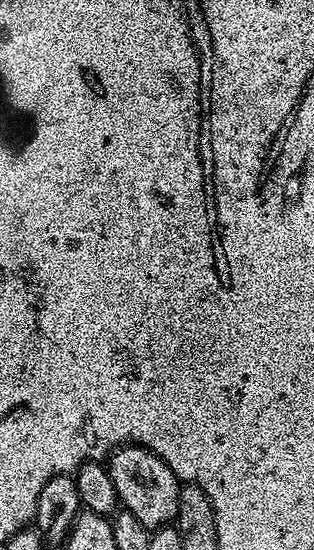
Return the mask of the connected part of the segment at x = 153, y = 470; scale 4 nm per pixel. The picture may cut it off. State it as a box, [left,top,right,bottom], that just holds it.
[106,443,182,531]

